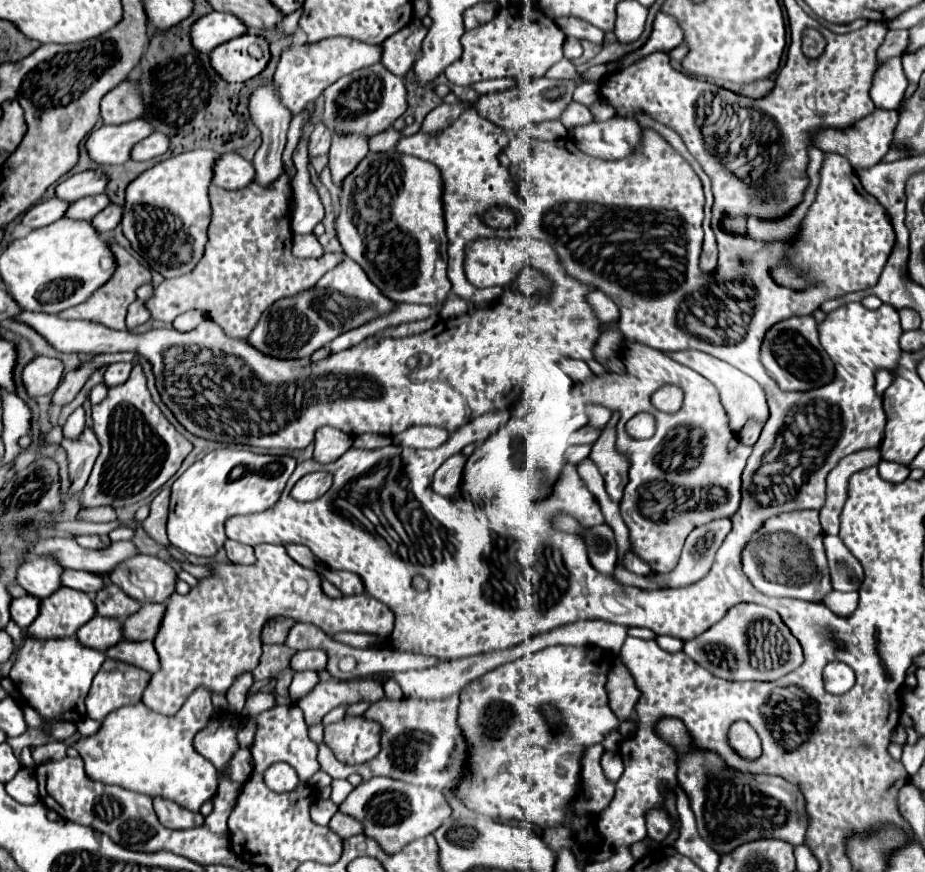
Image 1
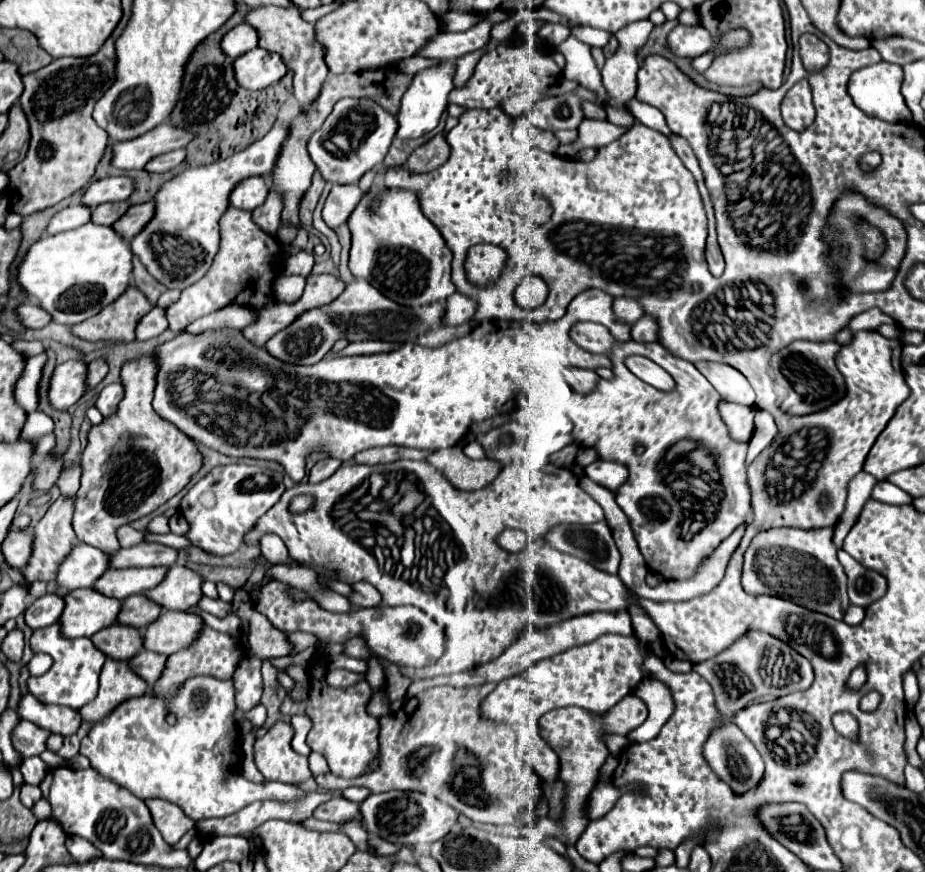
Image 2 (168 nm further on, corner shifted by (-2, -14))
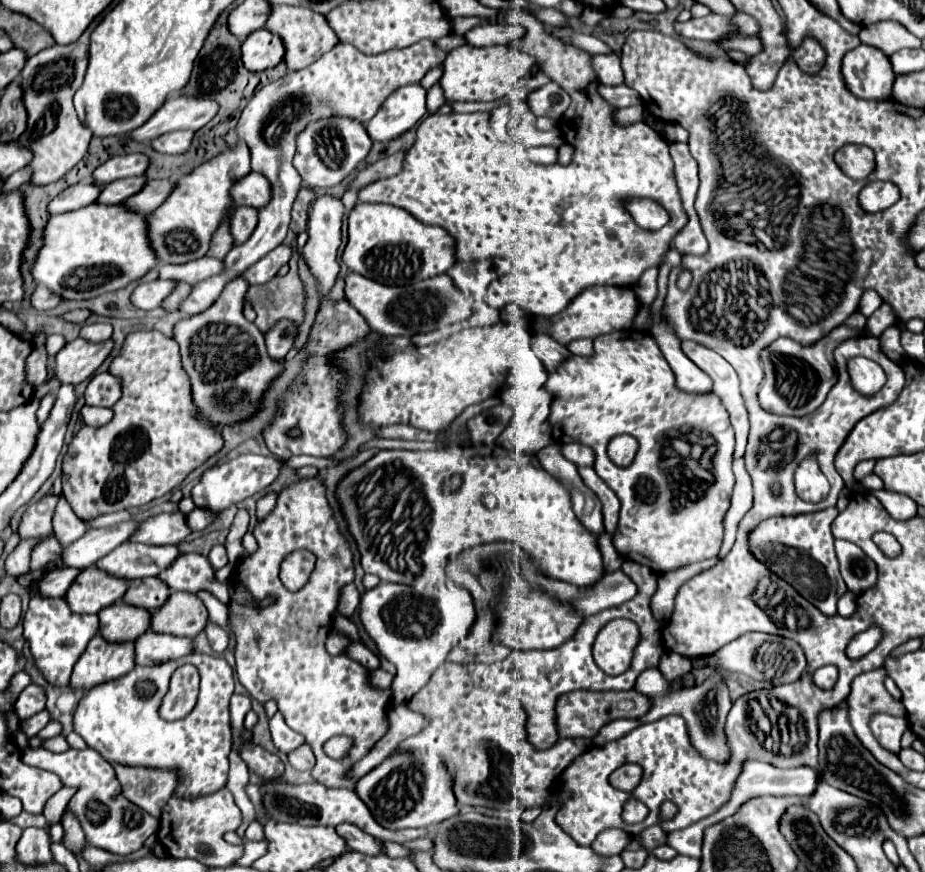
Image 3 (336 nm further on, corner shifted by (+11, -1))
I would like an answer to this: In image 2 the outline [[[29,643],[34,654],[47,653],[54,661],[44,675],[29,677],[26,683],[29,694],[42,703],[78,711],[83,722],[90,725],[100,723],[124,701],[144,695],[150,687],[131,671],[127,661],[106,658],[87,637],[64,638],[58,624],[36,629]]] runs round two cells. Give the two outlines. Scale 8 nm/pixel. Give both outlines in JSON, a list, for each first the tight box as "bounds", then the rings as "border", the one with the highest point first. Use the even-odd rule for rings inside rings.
[{"bounds":[26,624,106,712],"border":[[[52,624],[33,631],[29,643],[34,654],[47,653],[54,661],[50,670],[44,675],[29,677],[26,683],[29,694],[42,703],[66,707],[78,712],[86,703],[91,703],[96,698],[100,672],[106,662],[106,655],[96,649],[89,638],[64,638],[60,634],[59,625]]]},{"bounds":[80,658,149,725],"border":[[[106,658],[100,672],[98,694],[80,709],[81,718],[90,725],[100,723],[124,701],[147,693],[149,687],[144,679],[131,671],[127,661]]]}]

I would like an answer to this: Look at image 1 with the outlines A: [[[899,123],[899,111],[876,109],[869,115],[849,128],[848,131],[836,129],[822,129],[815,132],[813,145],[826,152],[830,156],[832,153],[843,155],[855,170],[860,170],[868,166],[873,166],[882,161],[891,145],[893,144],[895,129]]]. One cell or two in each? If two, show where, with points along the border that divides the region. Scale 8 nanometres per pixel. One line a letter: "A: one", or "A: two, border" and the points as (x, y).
A: one

